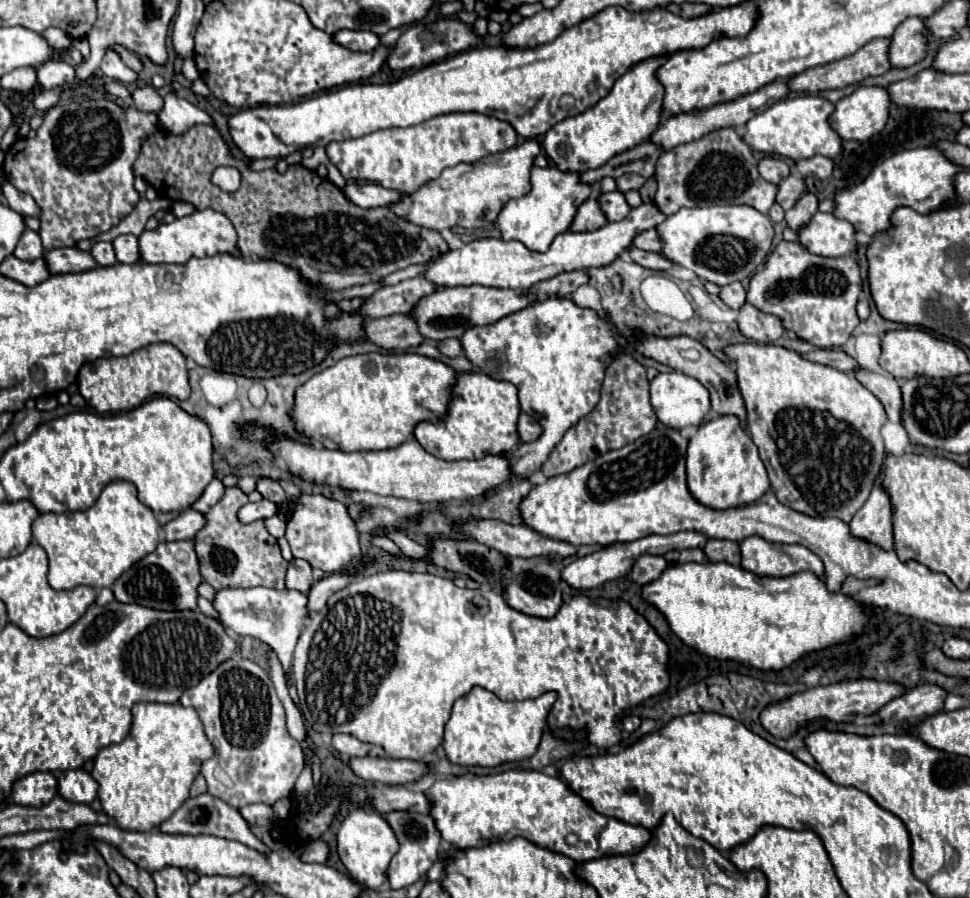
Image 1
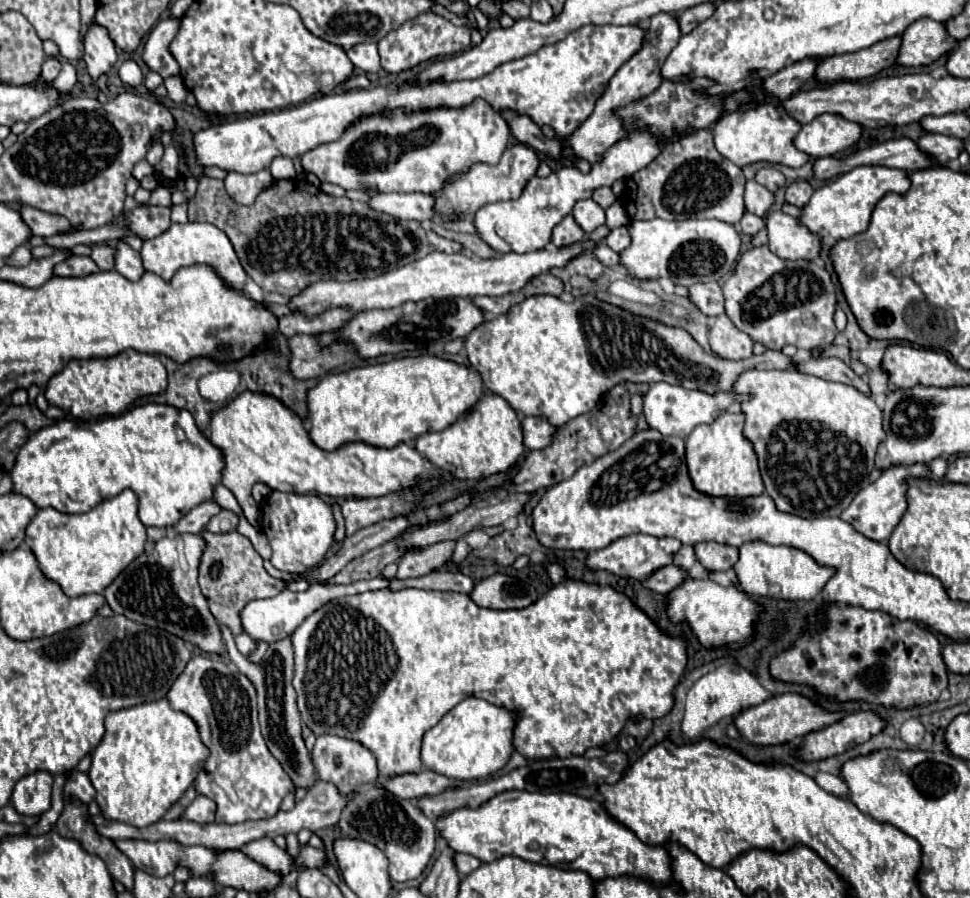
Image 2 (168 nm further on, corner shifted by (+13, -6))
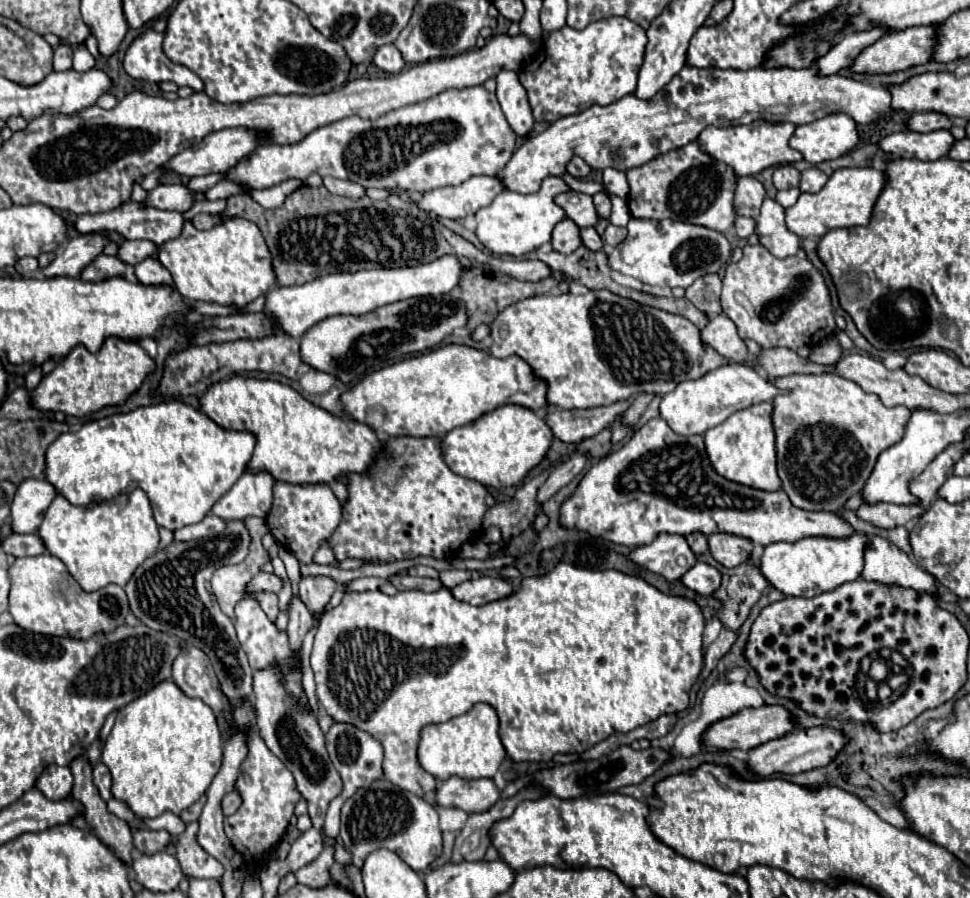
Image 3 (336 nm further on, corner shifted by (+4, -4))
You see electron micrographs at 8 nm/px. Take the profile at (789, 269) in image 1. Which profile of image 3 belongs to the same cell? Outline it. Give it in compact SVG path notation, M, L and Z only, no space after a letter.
M746 245L744 257L740 263L730 263L726 267L724 279L722 279L722 311L728 315L736 327L742 339L754 339L764 349L766 347L786 347L796 351L802 345L814 347L824 337L830 337L836 333L836 321L834 321L834 307L832 307L832 295L826 285L824 275L806 259L800 255L792 255L786 259L774 257L766 247L762 245Z

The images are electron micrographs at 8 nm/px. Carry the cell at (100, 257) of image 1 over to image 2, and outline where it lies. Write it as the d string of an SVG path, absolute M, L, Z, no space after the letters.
M95 245L93 247L93 253L91 253L91 259L103 269L103 271L109 271L115 267L115 247L113 245Z

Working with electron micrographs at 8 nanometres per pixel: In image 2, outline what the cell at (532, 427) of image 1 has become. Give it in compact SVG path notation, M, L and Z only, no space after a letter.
M525 417L523 419L525 431L525 447L527 449L545 449L555 439L557 427L553 427L547 417Z

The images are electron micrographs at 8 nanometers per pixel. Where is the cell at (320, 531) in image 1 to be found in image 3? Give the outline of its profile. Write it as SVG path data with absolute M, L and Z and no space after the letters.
M288 483L274 485L274 501L266 517L266 525L270 533L276 537L276 541L288 547L302 565L312 563L314 553L320 549L320 545L324 545L330 539L340 519L342 519L342 505L328 485L324 483L306 485L306 487L288 485Z

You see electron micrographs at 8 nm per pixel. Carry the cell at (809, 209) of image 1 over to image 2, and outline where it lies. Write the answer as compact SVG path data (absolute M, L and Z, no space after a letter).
M793 181L785 191L785 201L801 207L805 205L805 201L809 201L811 195L813 195L813 187L807 181Z

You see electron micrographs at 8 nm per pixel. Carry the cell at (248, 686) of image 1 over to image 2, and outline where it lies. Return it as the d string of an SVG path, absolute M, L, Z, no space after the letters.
M193 655L167 697L173 709L193 717L203 743L211 749L211 757L195 779L195 789L217 803L215 823L233 825L275 817L283 797L293 791L293 783L261 737L253 683L221 659Z

